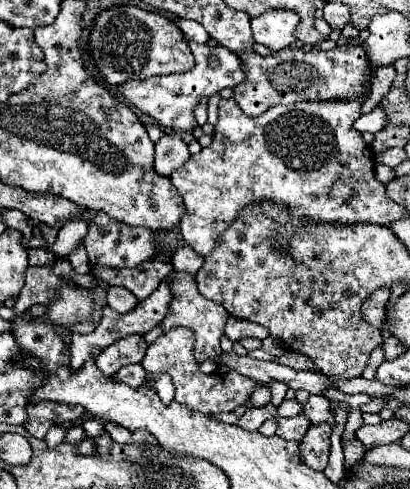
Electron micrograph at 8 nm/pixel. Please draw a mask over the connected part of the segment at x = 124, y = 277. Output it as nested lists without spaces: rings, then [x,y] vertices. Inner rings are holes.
[[[151,259],[133,269],[99,269],[99,277],[109,285],[129,289],[137,299],[147,299],[171,271],[171,263]]]

